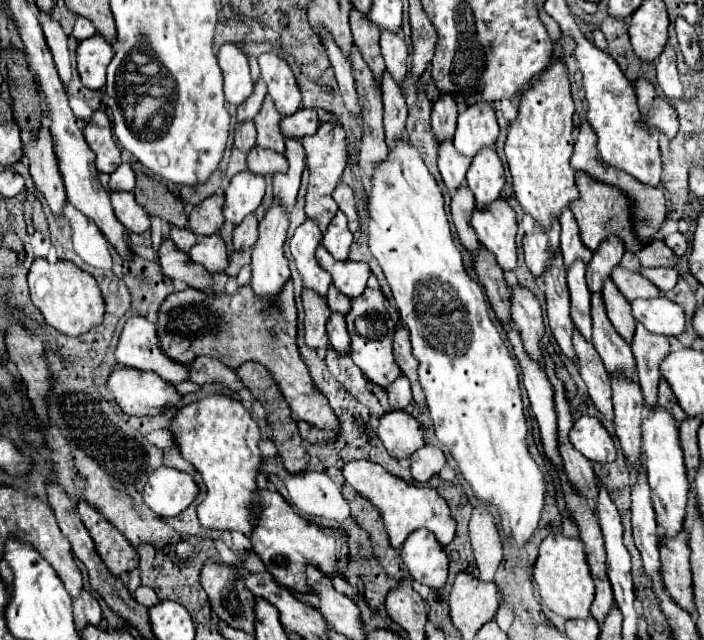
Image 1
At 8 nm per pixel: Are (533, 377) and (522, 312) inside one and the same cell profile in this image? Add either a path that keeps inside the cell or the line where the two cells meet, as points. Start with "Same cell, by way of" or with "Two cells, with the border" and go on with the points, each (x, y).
Two cells, with the border (513, 324), (516, 324), (516, 327), (519, 329), (527, 356), (531, 360), (537, 361), (544, 368)

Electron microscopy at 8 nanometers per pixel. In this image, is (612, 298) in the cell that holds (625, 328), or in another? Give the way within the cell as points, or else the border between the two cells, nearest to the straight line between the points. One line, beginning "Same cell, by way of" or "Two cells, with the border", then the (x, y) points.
Same cell, by way of (617, 313)

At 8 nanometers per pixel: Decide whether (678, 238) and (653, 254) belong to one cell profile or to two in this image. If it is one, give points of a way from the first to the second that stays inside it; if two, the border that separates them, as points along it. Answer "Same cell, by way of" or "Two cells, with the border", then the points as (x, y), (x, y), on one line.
Two cells, with the border (663, 241), (680, 258)

